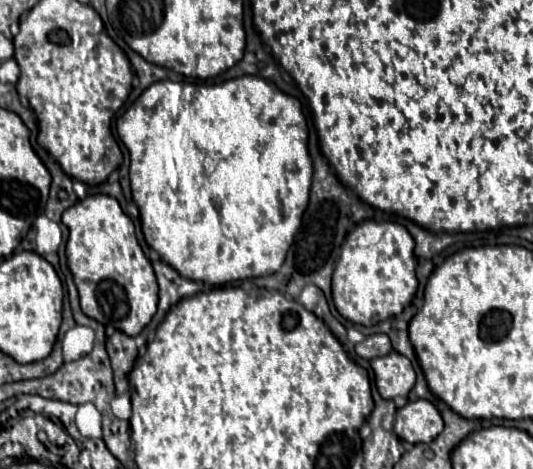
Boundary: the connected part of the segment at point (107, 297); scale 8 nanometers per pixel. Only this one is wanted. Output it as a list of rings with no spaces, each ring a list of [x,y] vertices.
[[[91,195],[69,207],[63,223],[69,229],[65,255],[83,313],[125,335],[141,333],[157,311],[157,281],[149,259],[137,243],[133,221],[121,211],[117,199]]]

